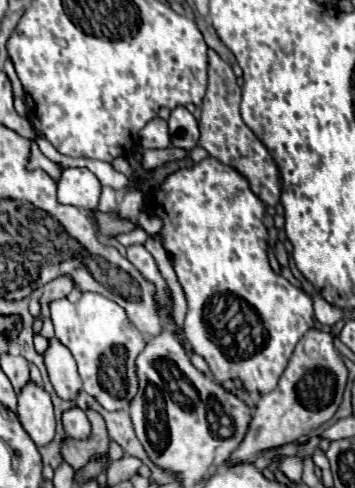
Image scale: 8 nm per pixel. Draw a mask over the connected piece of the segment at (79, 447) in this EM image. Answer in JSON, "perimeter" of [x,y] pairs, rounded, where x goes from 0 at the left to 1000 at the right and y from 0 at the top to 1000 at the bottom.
{"perimeter":[[[254,840],[254,865],[259,865],[259,889],[254,898],[231,906],[180,906],[175,914],[175,934],[208,963],[231,963],[248,947],[276,943],[287,930],[304,926],[304,889],[299,873],[282,848]]]}

